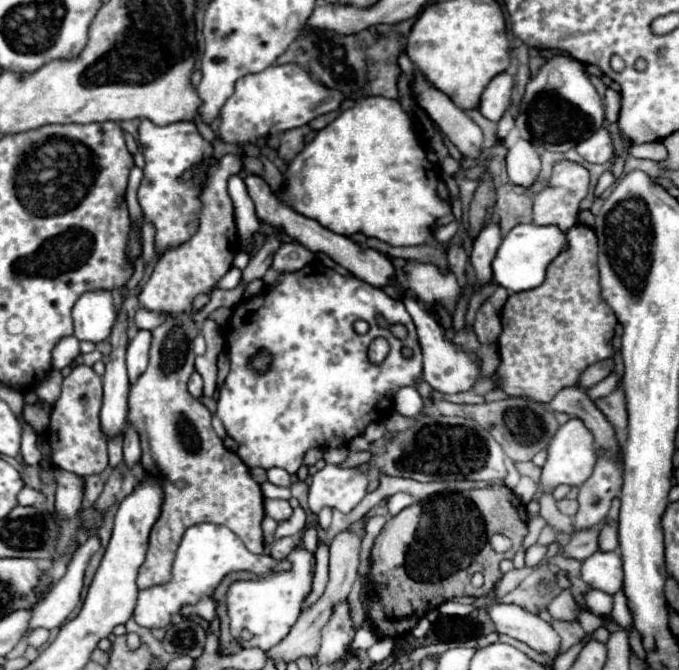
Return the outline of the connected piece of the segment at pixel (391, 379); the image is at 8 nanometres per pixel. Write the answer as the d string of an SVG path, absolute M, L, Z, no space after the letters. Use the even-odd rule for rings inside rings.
M317 265L303 267L299 271L279 273L277 281L263 289L259 295L251 299L243 299L233 307L233 315L229 323L223 327L225 349L231 355L231 371L227 375L225 385L219 391L217 401L217 417L223 421L225 431L239 445L237 455L243 459L247 467L281 467L289 473L297 473L303 465L303 455L313 447L339 447L349 443L351 439L363 435L369 423L381 423L391 415L393 397L401 387L415 387L415 381L423 375L423 355L417 339L415 325L411 315L405 313L403 301L391 299L385 291L371 287L369 283L351 277L339 275L337 271ZM363 319L371 325L369 333L357 335L353 323ZM401 323L407 327L409 335L405 341L399 341L389 327ZM385 337L391 345L389 355L383 363L373 365L367 357L367 349L373 339ZM259 351L267 351L271 355L269 373L271 381L261 381L259 373L249 367L249 359ZM289 371L301 371L297 377L289 375Z

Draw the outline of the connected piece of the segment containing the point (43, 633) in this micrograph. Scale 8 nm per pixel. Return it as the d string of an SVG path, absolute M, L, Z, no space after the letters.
M35 629L35 631L29 631L29 635L27 635L27 643L31 647L35 647L35 649L39 649L47 639L49 639L49 631L47 629Z

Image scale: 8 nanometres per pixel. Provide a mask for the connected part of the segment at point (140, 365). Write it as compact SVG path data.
M139 329L139 333L135 335L135 339L131 339L127 349L127 371L131 383L135 383L135 379L147 369L149 347L151 347L151 331Z

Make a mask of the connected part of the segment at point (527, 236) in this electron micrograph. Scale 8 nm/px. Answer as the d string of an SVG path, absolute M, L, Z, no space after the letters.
M515 225L505 237L501 247L497 249L497 255L493 259L493 283L503 285L511 293L527 291L533 287L539 287L545 279L549 263L567 249L567 235L557 225Z

